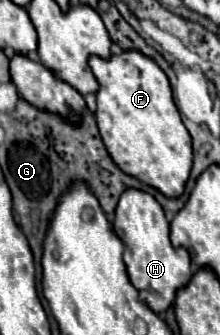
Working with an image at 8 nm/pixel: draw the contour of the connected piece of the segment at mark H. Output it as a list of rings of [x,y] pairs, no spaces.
[[[128,189],[124,191],[124,195],[118,201],[118,207],[115,209],[114,215],[114,233],[120,237],[120,241],[124,243],[124,263],[126,263],[126,273],[130,277],[130,283],[138,289],[140,301],[146,303],[154,313],[164,313],[176,297],[176,291],[182,289],[188,279],[192,277],[192,263],[190,263],[190,255],[186,249],[174,249],[170,243],[170,229],[168,229],[168,221],[164,217],[164,211],[160,207],[160,203],[144,191],[138,189]]]

